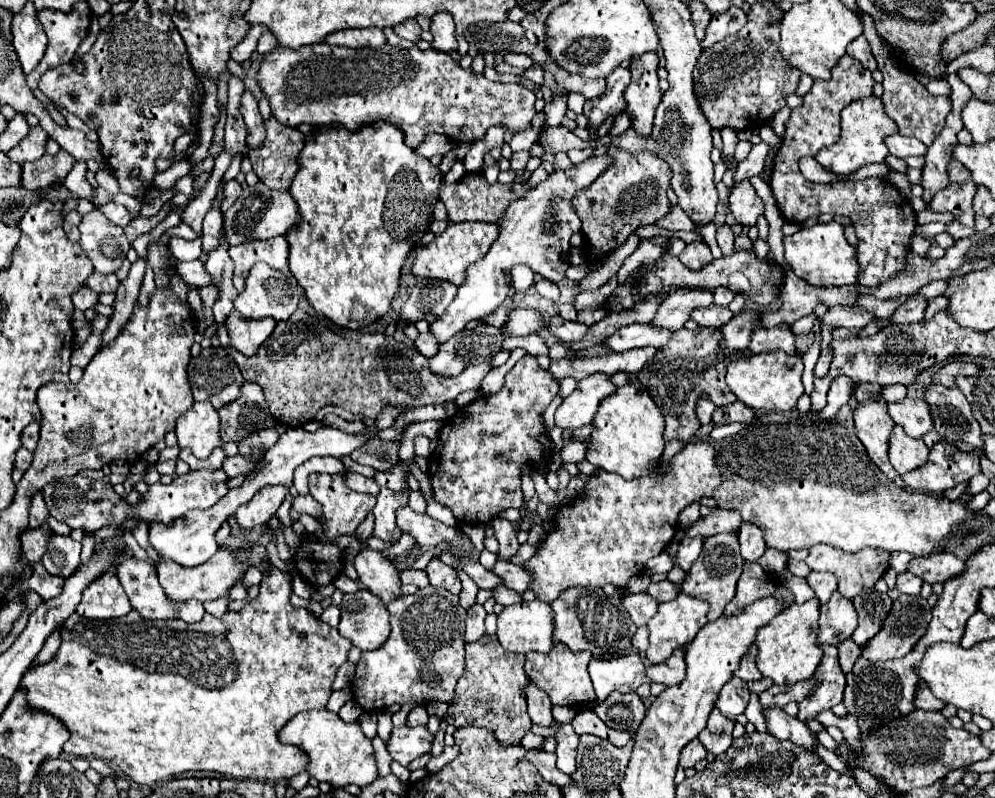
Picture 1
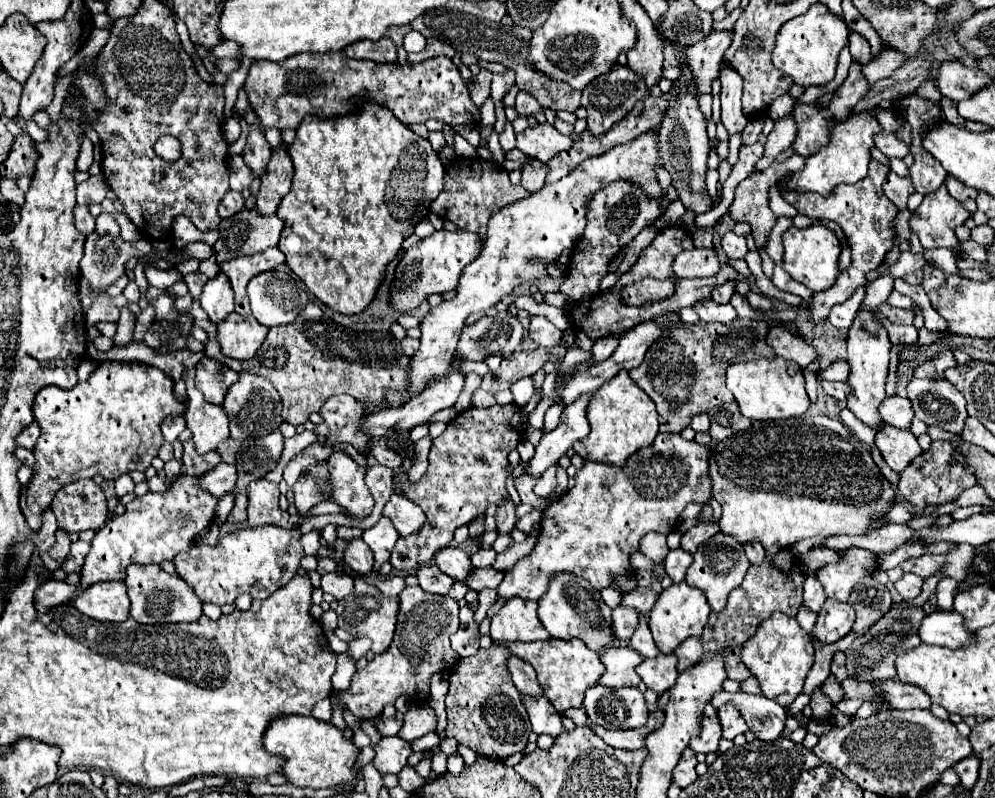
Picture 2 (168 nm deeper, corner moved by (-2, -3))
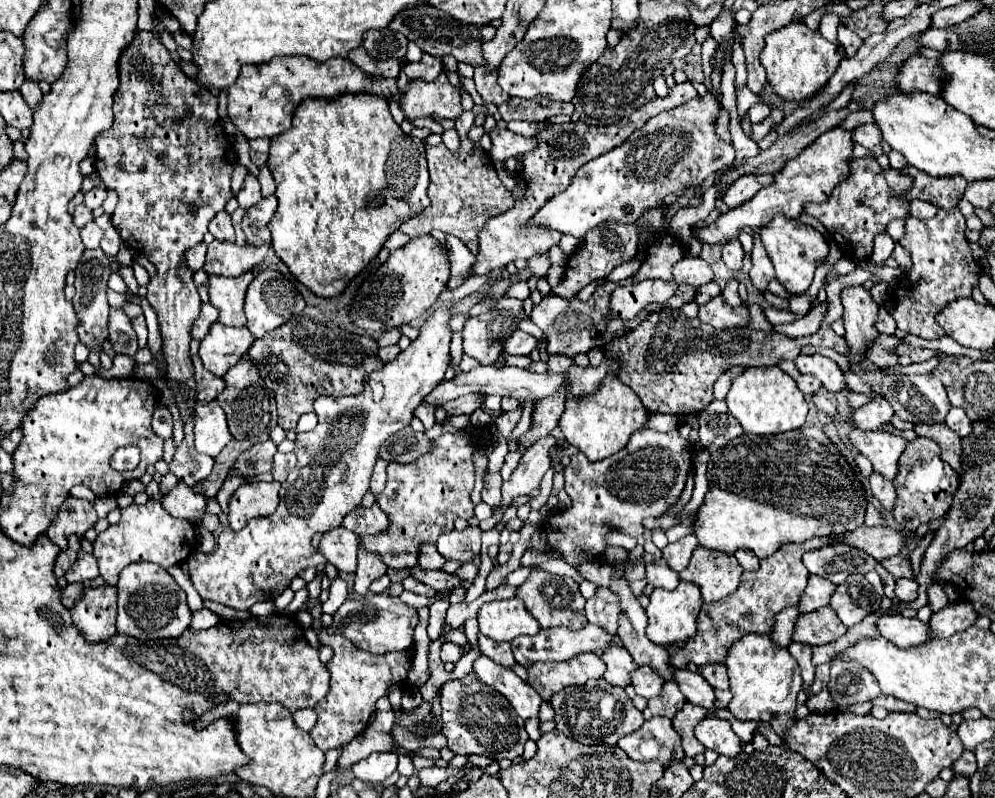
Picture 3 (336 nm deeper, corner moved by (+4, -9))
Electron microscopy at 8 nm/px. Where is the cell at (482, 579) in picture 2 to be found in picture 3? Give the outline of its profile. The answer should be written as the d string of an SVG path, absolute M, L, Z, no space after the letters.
M412 566L412 568L408 568L408 574L434 590L444 590L444 588L452 590L456 586L464 586L464 588L470 586L470 582L462 582L454 574L444 574L440 570L422 570L418 566Z

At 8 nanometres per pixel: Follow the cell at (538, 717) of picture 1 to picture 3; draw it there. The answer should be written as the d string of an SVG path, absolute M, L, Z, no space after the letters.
M478 634L478 648L480 648L482 654L486 654L488 658L492 658L494 662L498 662L506 668L512 668L516 664L508 642L496 642L496 640L492 640L484 634Z

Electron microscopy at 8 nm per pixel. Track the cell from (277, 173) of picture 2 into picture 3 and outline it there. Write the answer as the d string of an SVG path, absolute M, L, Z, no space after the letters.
M276 196L262 198L254 208L248 208L242 220L242 230L246 234L246 242L252 246L262 246L270 242L270 220L276 212Z

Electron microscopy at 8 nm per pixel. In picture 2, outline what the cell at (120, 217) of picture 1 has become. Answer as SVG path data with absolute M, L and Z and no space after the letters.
M102 212L98 218L96 218L96 232L98 234L110 234L110 236L118 236L120 234L120 226L116 222L116 218L108 212Z

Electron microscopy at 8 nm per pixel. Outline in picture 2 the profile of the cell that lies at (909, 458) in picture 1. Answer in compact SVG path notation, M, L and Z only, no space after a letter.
M884 426L880 432L876 432L874 444L880 448L882 458L894 472L902 472L922 452L916 436L910 430L900 430L894 426Z

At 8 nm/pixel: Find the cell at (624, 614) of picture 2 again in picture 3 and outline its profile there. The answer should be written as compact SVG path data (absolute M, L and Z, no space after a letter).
M586 624L580 630L570 630L570 628L542 628L538 634L534 636L516 636L510 646L514 652L514 660L528 668L536 662L566 662L582 652L602 652L606 646L610 646L614 640L614 636L610 636L608 632L602 632L602 628L596 628L594 624Z

